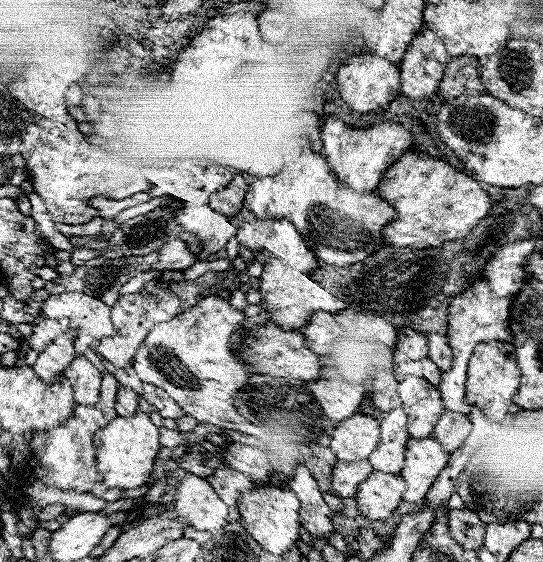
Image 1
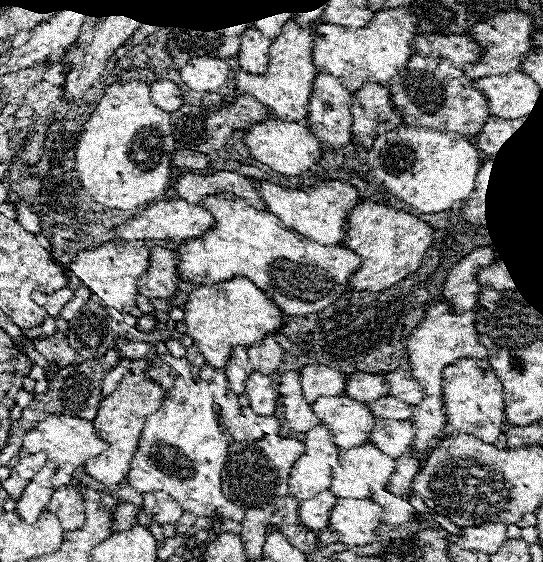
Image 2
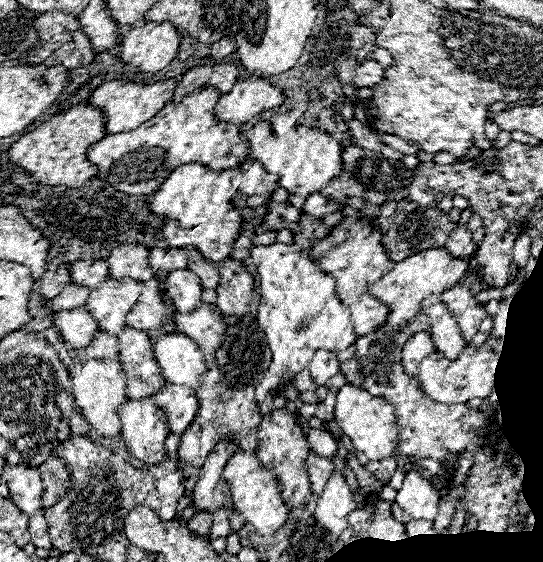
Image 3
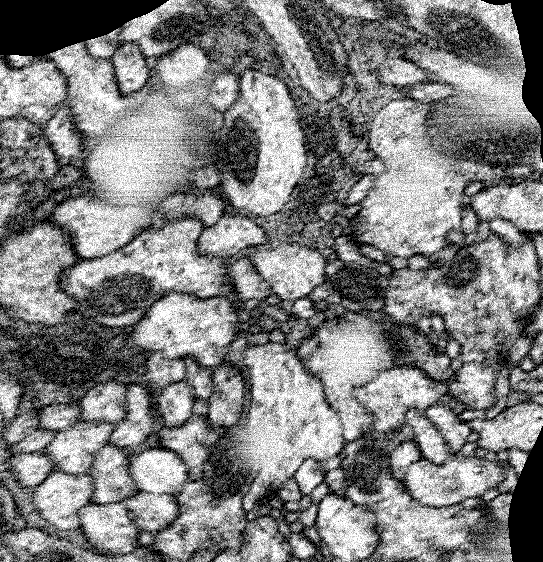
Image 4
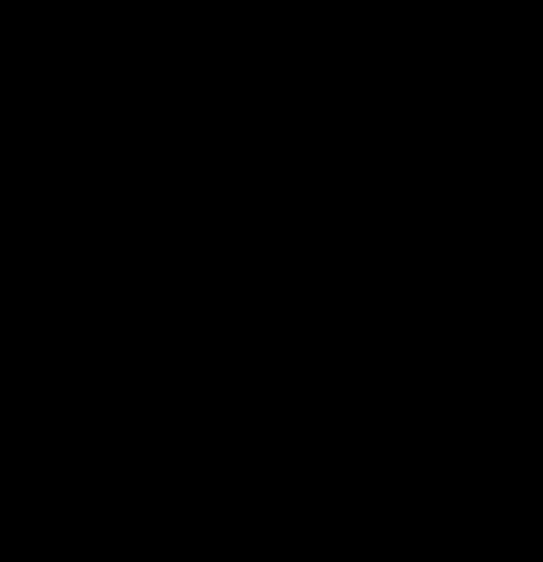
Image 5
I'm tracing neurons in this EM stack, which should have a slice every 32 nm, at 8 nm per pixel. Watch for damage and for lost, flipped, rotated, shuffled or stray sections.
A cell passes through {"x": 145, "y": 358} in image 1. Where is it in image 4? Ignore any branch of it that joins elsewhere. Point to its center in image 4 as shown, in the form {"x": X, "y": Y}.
{"x": 286, "y": 417}

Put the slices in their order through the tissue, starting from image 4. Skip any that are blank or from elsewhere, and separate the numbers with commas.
4, 3, 2, 1

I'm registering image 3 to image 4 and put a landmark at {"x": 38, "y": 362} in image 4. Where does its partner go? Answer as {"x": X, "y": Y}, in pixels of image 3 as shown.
{"x": 60, "y": 220}

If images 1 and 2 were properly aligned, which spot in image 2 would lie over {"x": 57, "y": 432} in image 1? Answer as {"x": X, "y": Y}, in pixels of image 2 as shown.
{"x": 49, "y": 555}

